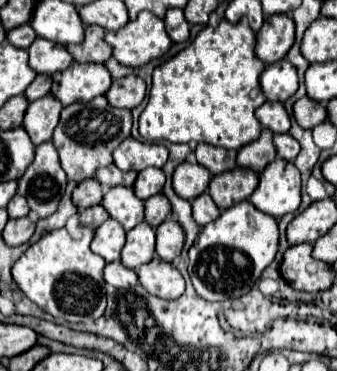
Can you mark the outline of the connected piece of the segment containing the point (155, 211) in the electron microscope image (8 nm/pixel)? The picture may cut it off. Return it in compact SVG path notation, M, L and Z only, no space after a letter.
M156 194L152 198L146 200L146 212L144 212L144 220L156 228L160 226L166 218L170 216L170 202L164 194Z

